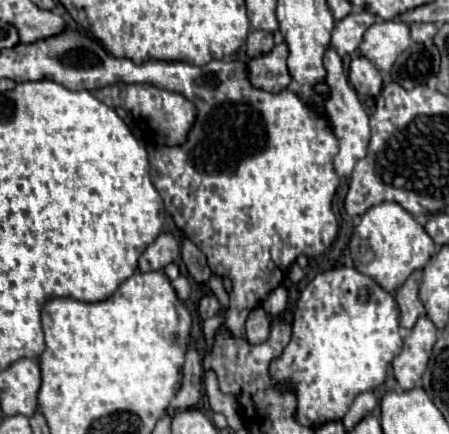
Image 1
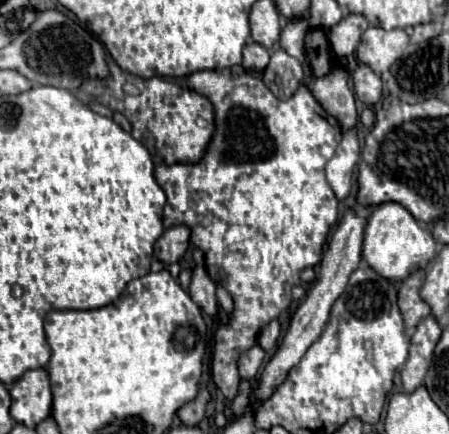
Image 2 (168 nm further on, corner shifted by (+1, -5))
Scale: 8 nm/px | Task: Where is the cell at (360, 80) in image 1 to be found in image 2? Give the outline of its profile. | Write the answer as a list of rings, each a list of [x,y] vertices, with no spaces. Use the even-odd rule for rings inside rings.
[[[359,63],[359,67],[353,71],[353,85],[357,99],[361,99],[365,105],[375,105],[381,101],[381,77],[373,73],[371,67]]]

